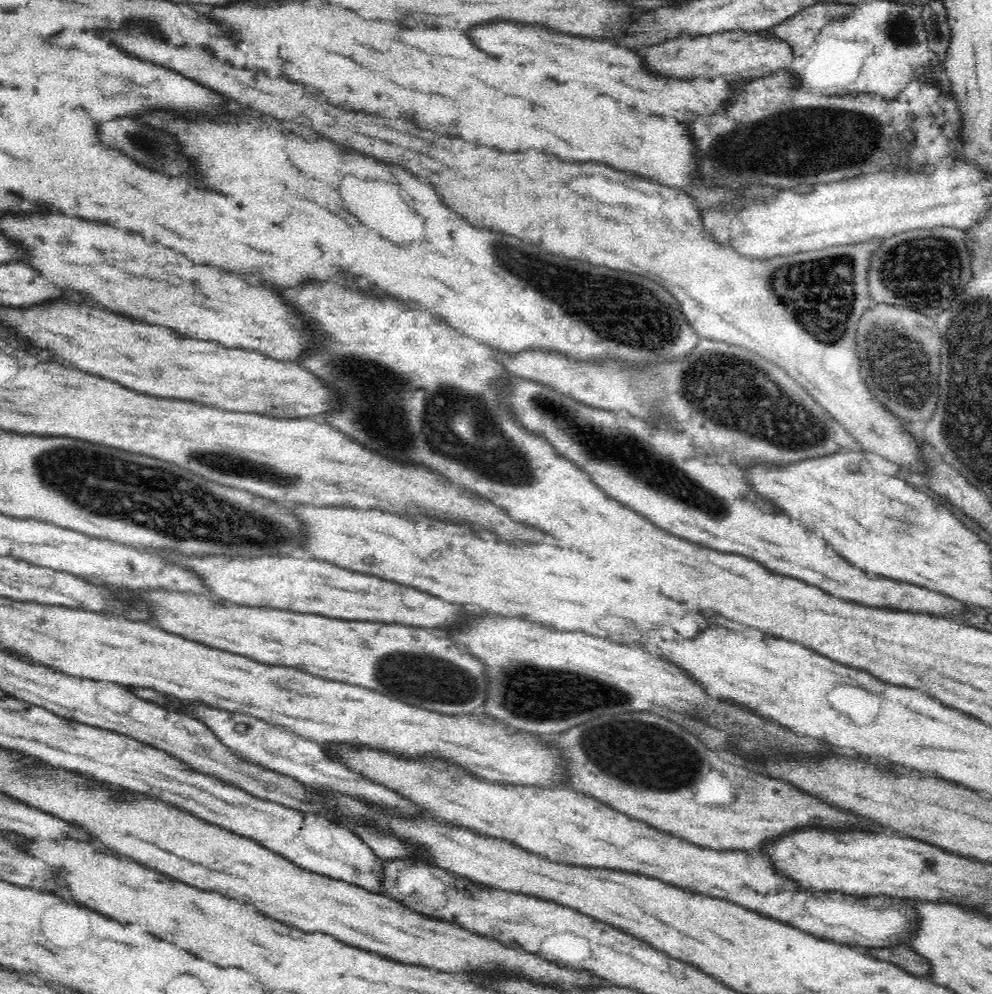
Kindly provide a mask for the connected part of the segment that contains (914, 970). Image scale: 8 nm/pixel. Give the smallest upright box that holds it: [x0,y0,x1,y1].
[868,946,934,977]

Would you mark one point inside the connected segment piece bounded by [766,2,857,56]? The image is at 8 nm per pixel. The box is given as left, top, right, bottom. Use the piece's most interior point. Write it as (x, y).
(802, 30)

